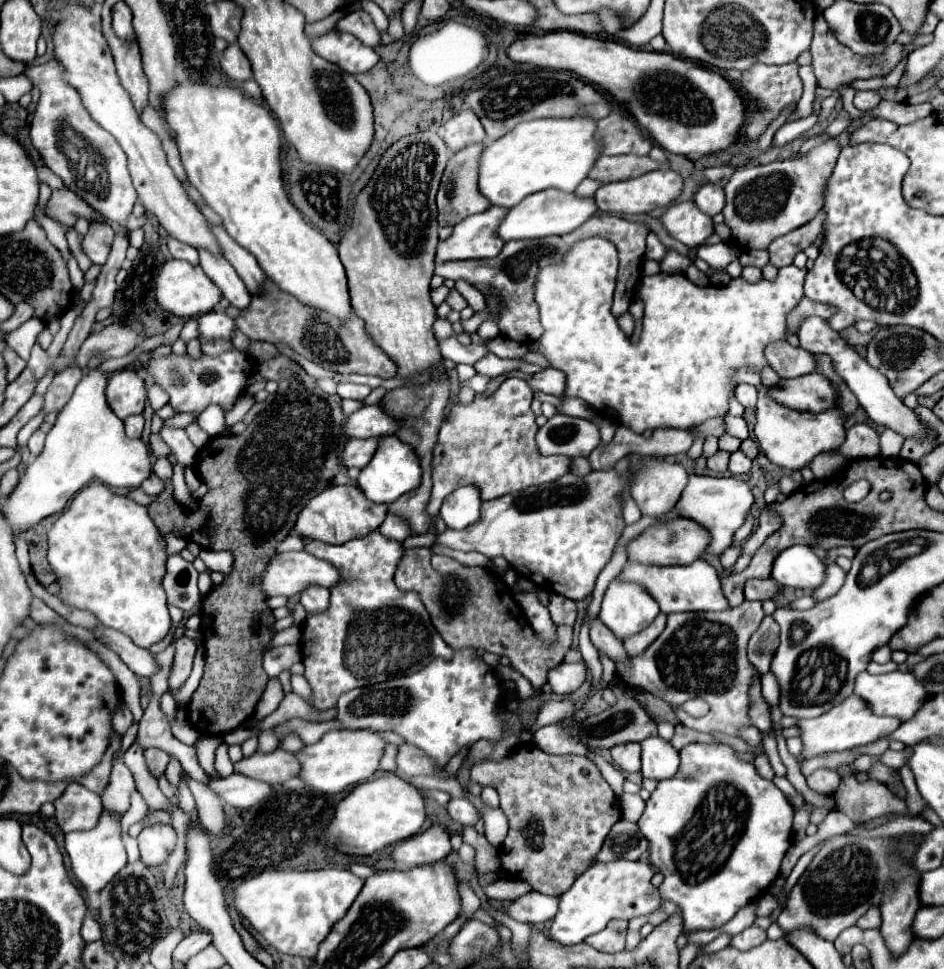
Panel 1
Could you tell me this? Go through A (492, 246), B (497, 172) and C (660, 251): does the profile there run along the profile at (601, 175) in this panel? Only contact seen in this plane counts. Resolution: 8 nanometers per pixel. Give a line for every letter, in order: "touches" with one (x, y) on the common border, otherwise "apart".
A: apart
B: touches (592, 165)
C: apart

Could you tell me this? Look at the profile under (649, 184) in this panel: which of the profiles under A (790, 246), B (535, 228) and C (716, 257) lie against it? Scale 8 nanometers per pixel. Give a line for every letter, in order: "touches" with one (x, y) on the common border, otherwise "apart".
A: apart
B: touches (596, 203)
C: apart

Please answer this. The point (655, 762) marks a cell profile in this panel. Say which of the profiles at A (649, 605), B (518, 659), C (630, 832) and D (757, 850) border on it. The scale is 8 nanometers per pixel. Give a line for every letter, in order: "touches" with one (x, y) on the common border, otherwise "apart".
A: apart
B: apart
C: apart
D: touches (675, 772)

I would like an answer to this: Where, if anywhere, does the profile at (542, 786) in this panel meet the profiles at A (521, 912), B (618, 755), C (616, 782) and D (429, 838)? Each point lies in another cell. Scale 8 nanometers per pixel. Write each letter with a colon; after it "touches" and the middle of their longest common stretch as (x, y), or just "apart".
A: touches (546, 893)
B: apart
C: touches (603, 778)
D: apart

